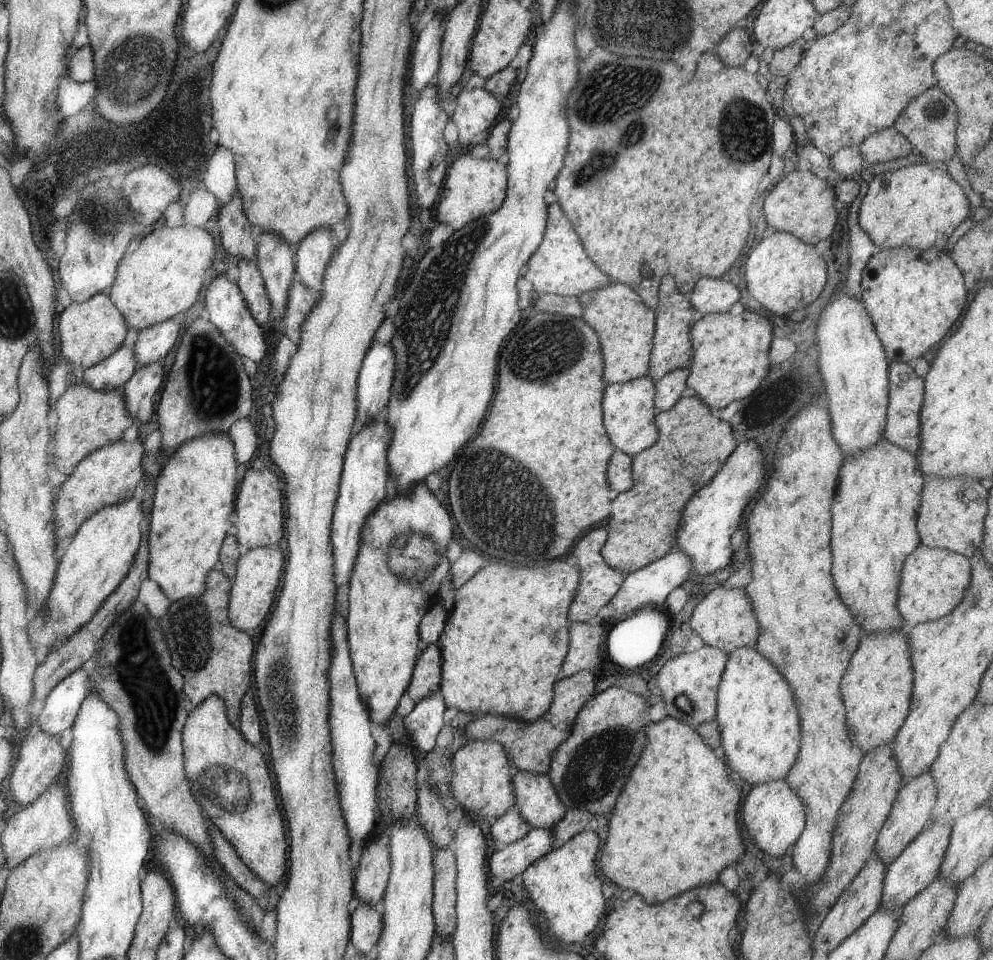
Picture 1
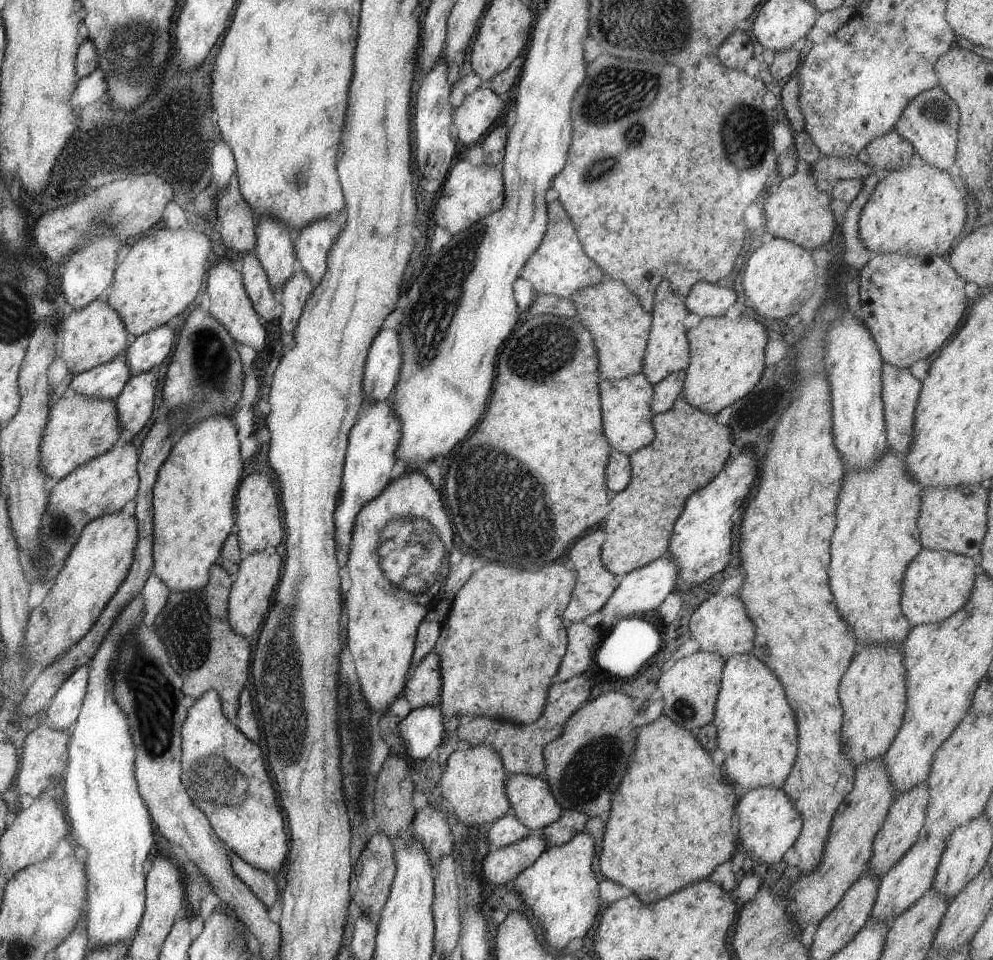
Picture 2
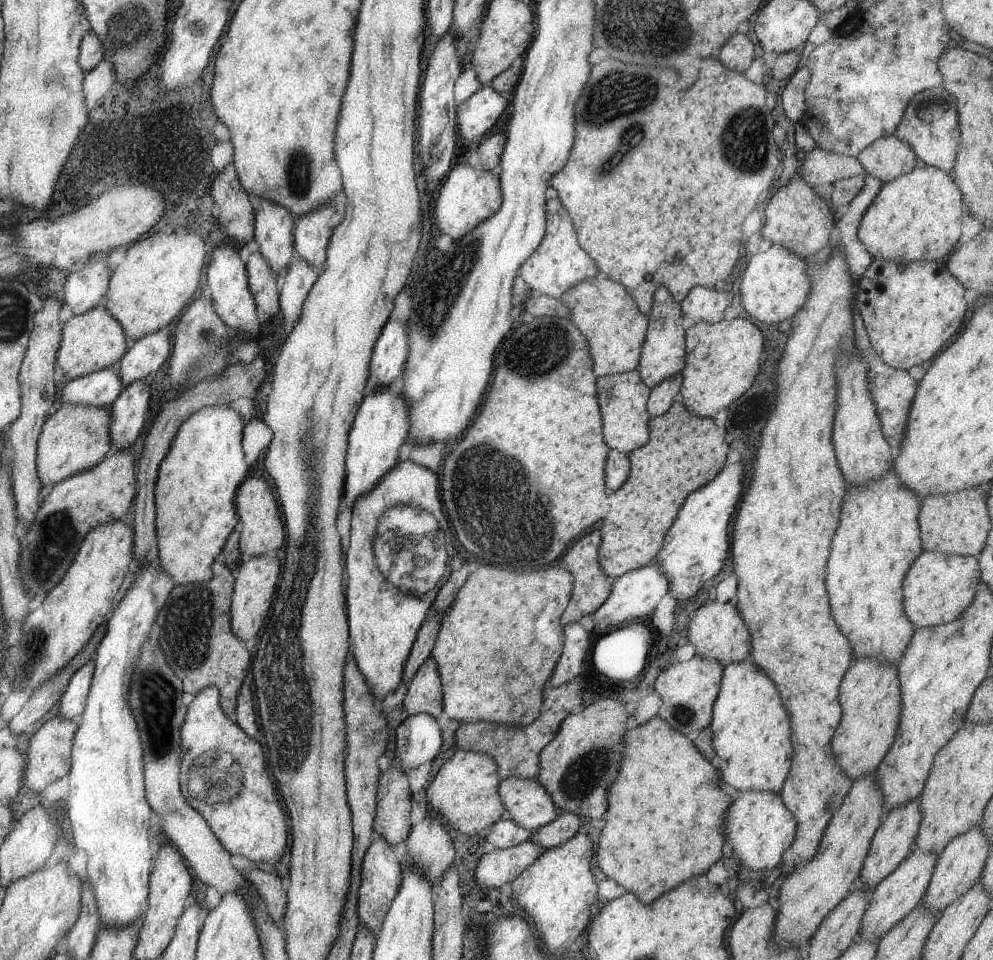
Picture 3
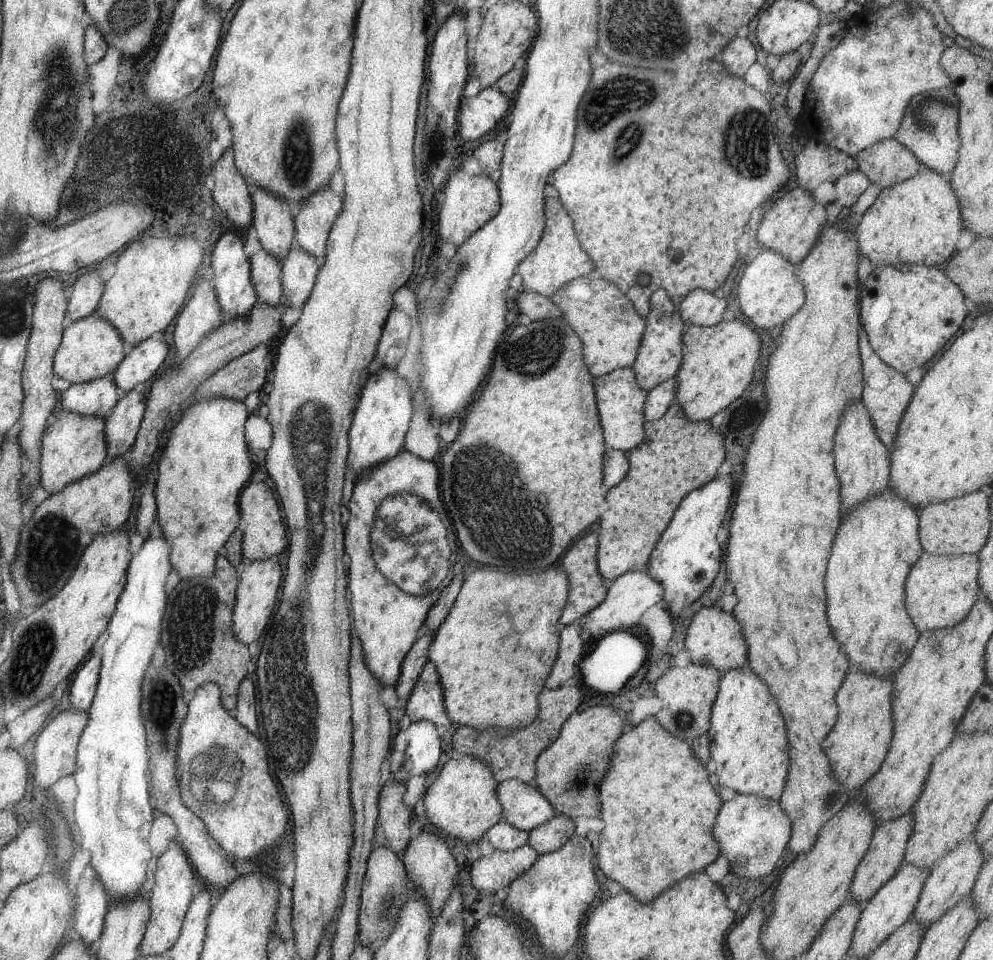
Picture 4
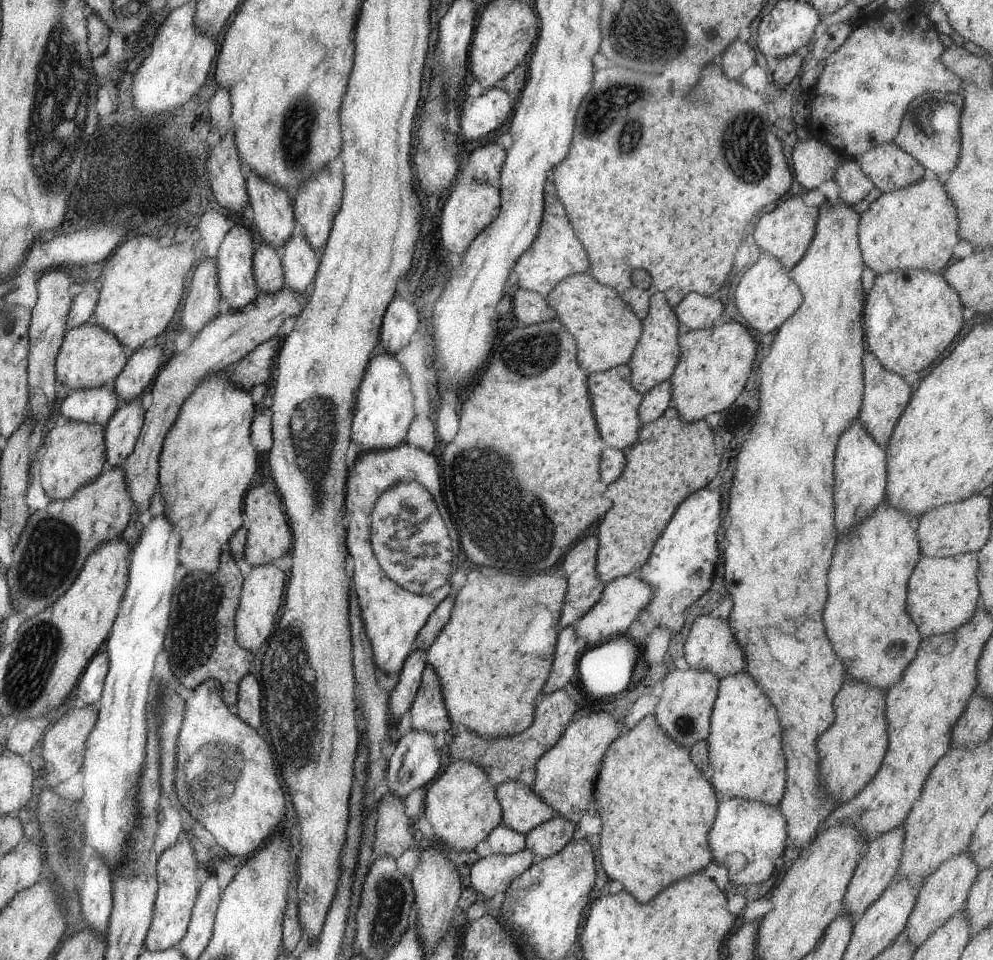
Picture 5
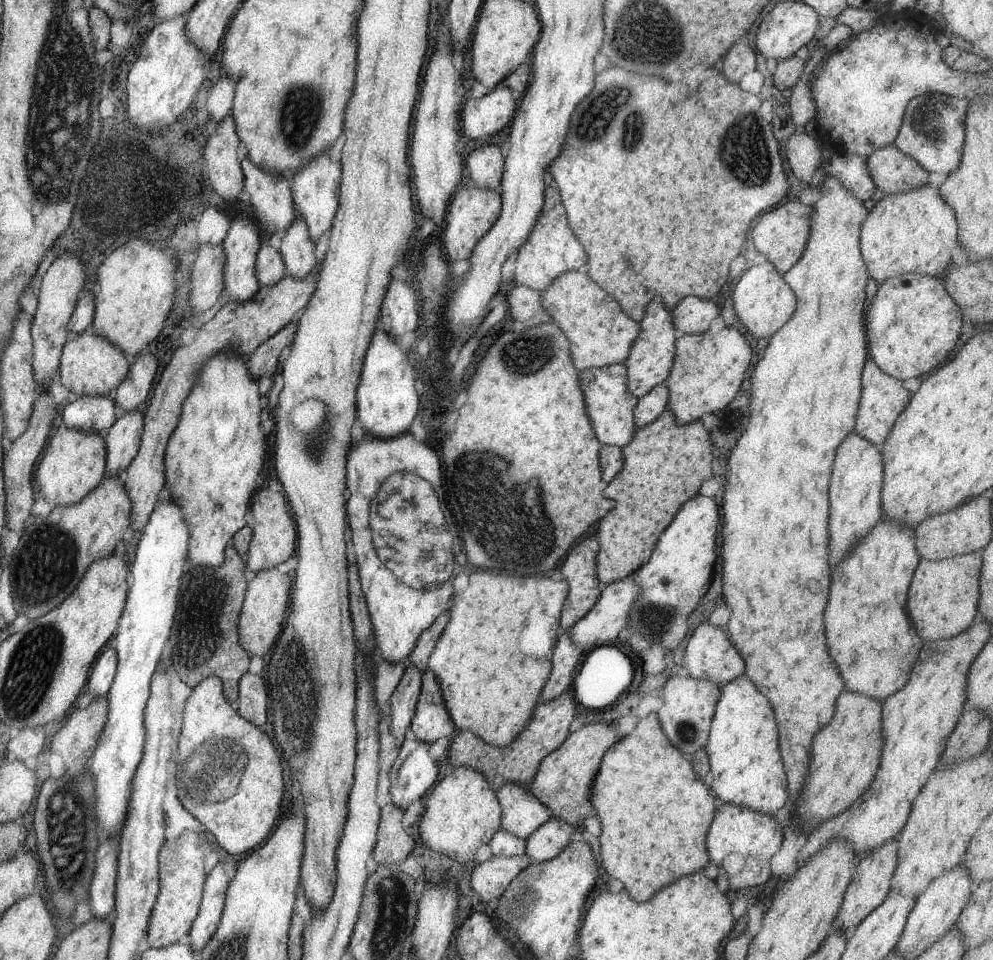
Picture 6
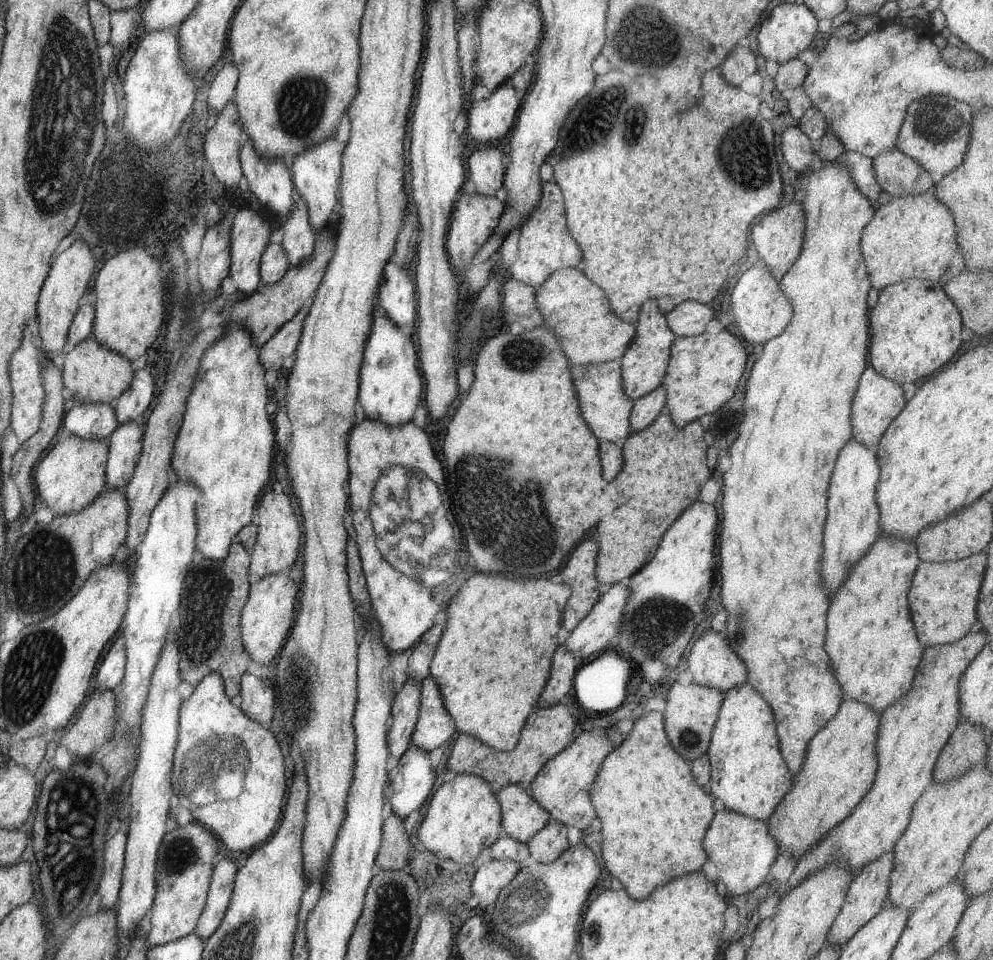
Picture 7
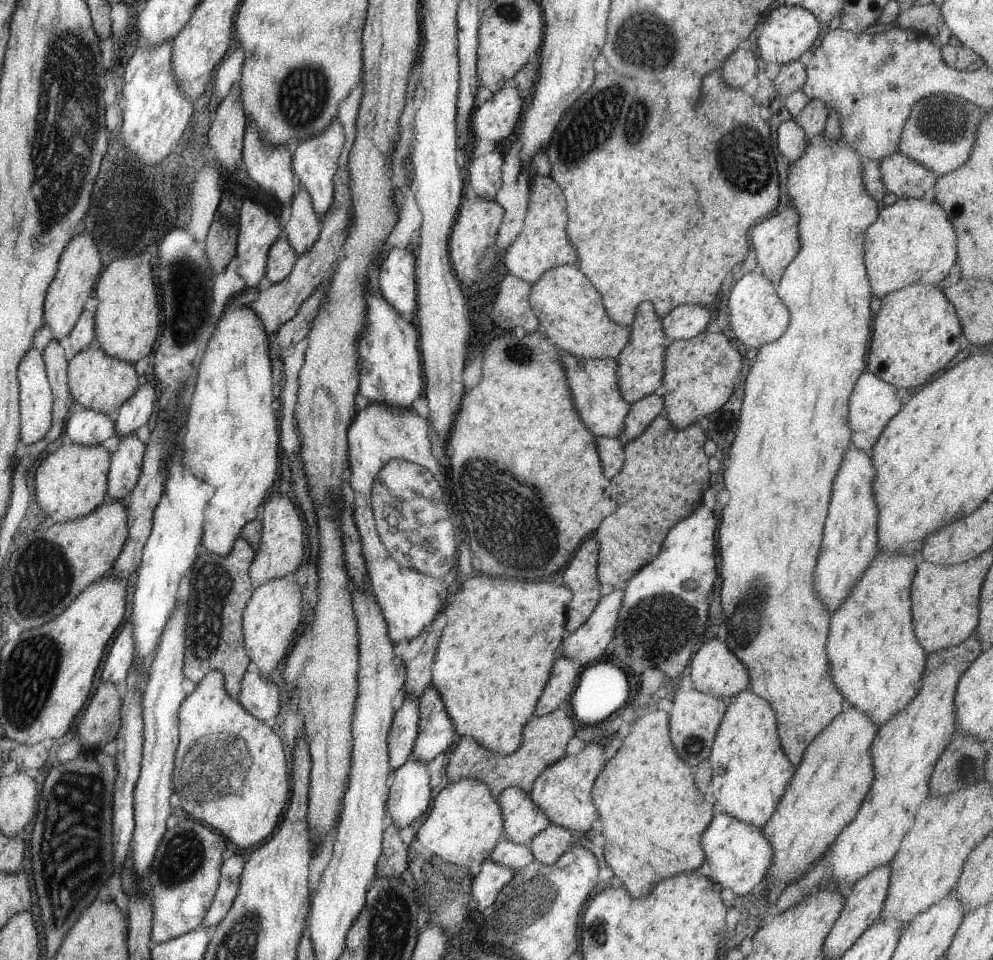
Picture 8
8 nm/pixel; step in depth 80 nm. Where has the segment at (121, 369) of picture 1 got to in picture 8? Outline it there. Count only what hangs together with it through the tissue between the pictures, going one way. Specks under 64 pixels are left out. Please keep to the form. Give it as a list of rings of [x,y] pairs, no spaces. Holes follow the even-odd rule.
[[[77,407],[67,419],[63,437],[68,442],[93,447],[116,434],[113,417],[100,411]]]

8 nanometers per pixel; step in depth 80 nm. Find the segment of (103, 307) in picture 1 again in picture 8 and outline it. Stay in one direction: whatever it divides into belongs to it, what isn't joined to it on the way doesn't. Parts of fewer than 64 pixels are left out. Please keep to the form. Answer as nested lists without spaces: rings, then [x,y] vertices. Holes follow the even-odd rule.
[[[91,344],[68,360],[69,389],[77,407],[100,411],[111,417],[118,414],[124,402],[133,397],[138,386],[138,374],[126,361],[107,355],[100,346]]]

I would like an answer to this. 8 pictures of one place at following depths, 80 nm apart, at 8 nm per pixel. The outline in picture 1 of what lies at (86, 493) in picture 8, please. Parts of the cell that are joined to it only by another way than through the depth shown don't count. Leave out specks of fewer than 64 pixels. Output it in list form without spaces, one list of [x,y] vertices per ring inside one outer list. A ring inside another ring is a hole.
[[[75,383],[66,389],[55,402],[53,414],[56,418],[55,447],[51,464],[66,476],[70,476],[90,453],[120,440],[133,417],[126,408],[122,390],[97,391],[84,383]]]

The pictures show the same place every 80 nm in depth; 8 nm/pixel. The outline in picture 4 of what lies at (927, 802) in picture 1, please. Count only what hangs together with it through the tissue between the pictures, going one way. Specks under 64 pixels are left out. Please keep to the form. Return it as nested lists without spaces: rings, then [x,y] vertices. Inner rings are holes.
[[[912,814],[902,815],[874,829],[870,846],[853,876],[849,890],[850,900],[864,906],[882,888],[882,885],[886,884],[899,871],[903,864],[907,840],[913,833],[912,829]]]

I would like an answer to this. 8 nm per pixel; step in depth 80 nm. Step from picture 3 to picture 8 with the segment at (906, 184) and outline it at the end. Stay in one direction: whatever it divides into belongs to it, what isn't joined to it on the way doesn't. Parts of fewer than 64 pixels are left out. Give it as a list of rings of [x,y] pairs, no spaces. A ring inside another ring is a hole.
[[[899,198],[893,205],[886,205],[879,212],[878,220],[865,230],[864,236],[867,277],[871,291],[880,299],[912,283],[936,286],[949,275],[950,268],[957,262],[957,234],[954,225],[936,202],[928,204],[921,199]]]

